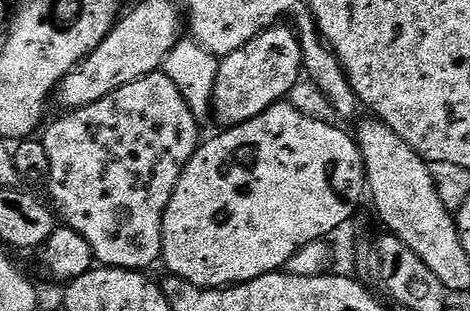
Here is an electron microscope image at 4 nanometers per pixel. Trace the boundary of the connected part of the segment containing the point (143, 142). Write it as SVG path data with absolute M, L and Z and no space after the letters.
M165 72L149 74L140 80L132 80L132 84L124 84L124 88L116 88L116 92L104 96L104 100L96 100L96 104L88 104L84 108L72 110L63 115L63 118L56 119L50 127L47 125L45 127L46 135L41 135L40 138L44 144L44 152L48 152L48 164L50 165L48 187L50 186L51 198L49 201L56 211L57 217L65 225L80 232L80 236L84 236L84 240L88 240L94 253L94 261L99 267L139 272L149 271L149 266L159 265L162 256L162 221L164 212L172 200L172 192L176 192L176 184L180 180L188 160L192 160L192 156L200 145L199 119L195 118L193 112L188 108L184 96L180 96L180 88L176 88L176 84L172 84L172 80L168 80Z

